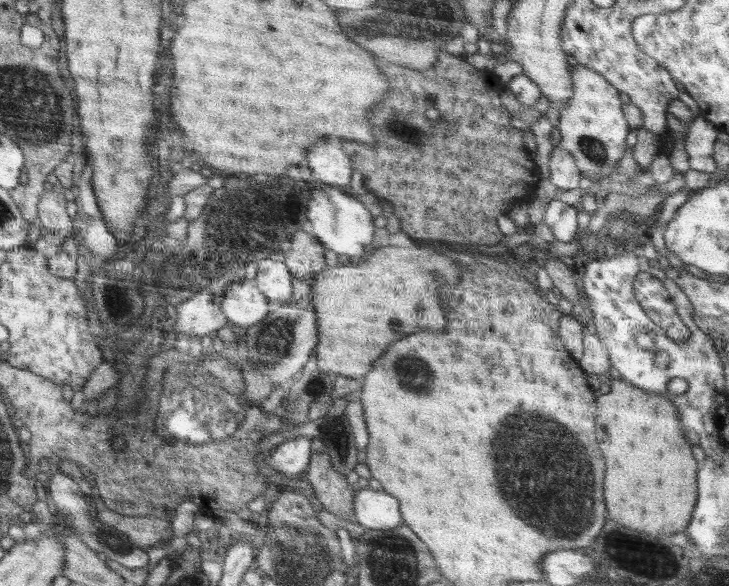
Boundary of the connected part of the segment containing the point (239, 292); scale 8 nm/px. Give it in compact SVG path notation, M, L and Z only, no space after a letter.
M252 279L234 281L225 288L221 300L226 318L242 328L260 322L270 312L269 307L270 301Z

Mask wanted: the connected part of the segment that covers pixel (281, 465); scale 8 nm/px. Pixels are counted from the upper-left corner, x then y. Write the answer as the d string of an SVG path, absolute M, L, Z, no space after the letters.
M299 436L283 442L264 460L264 466L277 472L275 476L305 474L310 462L311 440L308 436Z

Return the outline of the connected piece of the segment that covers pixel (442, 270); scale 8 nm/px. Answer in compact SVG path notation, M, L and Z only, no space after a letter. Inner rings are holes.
M417 242L412 247L386 246L375 249L358 264L335 267L328 266L312 274L309 298L317 320L318 342L314 348L318 368L326 374L340 374L348 378L361 379L373 365L372 362L388 348L388 344L400 339L400 322L402 336L418 330L442 330L444 314L436 302L436 288L440 284L458 282L458 268L454 260L444 258L444 264L428 264L430 258L442 258L436 252L428 250L428 243Z

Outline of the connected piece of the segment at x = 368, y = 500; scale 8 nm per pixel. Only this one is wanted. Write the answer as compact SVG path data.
M360 489L353 502L354 520L362 528L396 528L398 524L403 525L398 504L384 490Z

